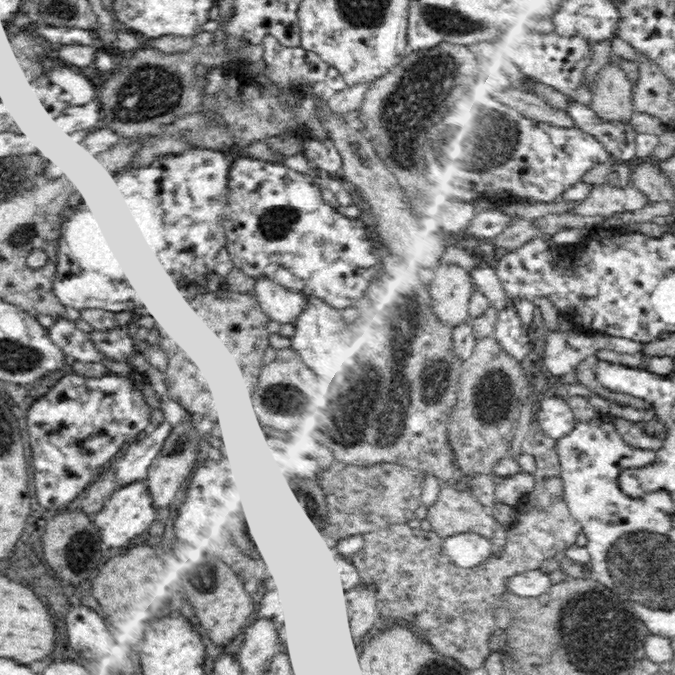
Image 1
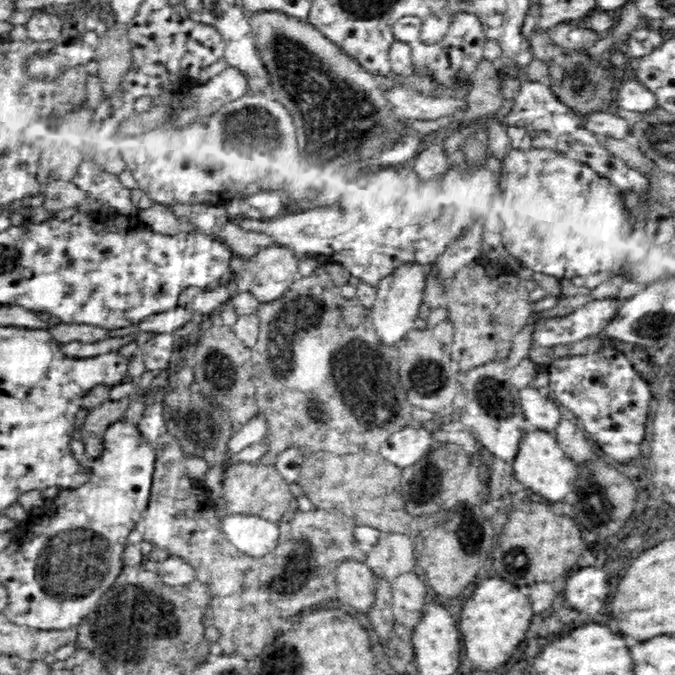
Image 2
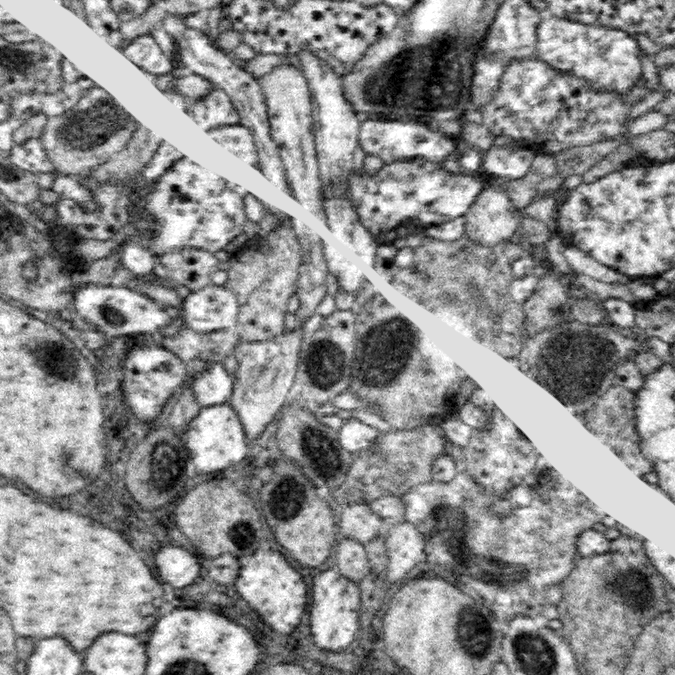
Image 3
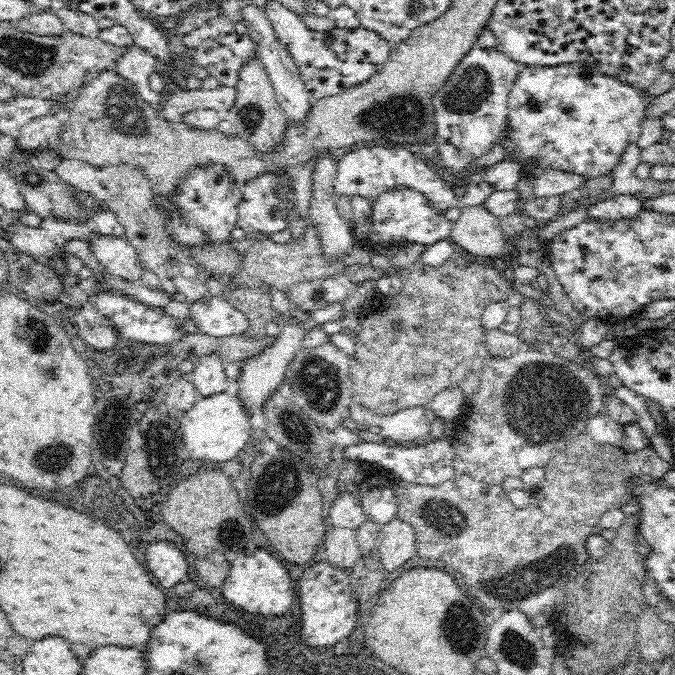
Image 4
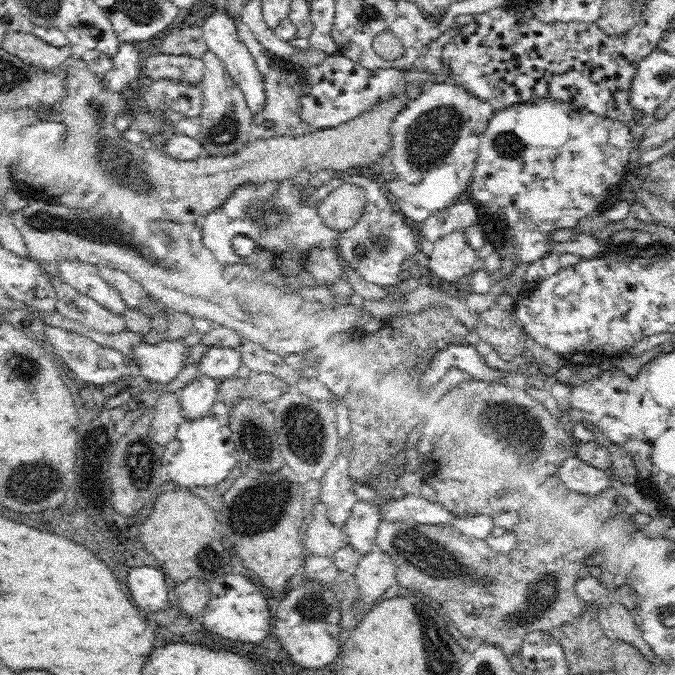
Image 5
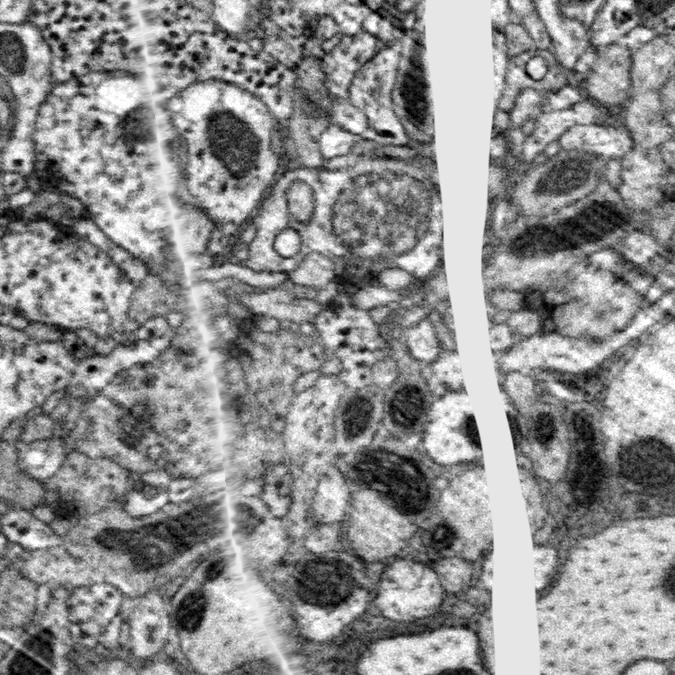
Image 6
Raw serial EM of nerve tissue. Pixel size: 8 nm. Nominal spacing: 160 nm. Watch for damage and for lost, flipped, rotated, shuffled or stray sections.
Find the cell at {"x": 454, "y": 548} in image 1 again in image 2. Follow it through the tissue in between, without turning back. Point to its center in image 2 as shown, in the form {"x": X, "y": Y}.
{"x": 253, "y": 535}

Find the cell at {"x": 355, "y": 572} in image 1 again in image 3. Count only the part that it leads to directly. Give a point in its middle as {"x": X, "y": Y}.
{"x": 357, "y": 520}

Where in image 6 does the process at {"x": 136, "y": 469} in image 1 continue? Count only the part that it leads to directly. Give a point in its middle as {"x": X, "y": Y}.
{"x": 450, "y": 367}

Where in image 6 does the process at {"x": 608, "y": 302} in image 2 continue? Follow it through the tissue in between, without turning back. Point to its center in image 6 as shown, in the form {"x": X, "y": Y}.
{"x": 421, "y": 342}

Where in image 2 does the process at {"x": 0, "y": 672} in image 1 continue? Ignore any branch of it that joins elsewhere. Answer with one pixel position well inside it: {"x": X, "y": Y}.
{"x": 660, "y": 661}

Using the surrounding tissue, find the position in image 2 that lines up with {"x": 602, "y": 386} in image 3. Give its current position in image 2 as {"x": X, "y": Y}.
{"x": 169, "y": 444}

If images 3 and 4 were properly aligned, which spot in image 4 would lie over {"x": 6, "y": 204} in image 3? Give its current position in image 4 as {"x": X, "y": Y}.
{"x": 2, "y": 199}

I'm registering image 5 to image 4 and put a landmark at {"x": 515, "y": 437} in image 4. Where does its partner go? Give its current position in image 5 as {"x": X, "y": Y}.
{"x": 491, "y": 481}

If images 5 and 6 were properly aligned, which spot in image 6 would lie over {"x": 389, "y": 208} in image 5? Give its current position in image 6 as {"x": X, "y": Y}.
{"x": 261, "y": 197}

